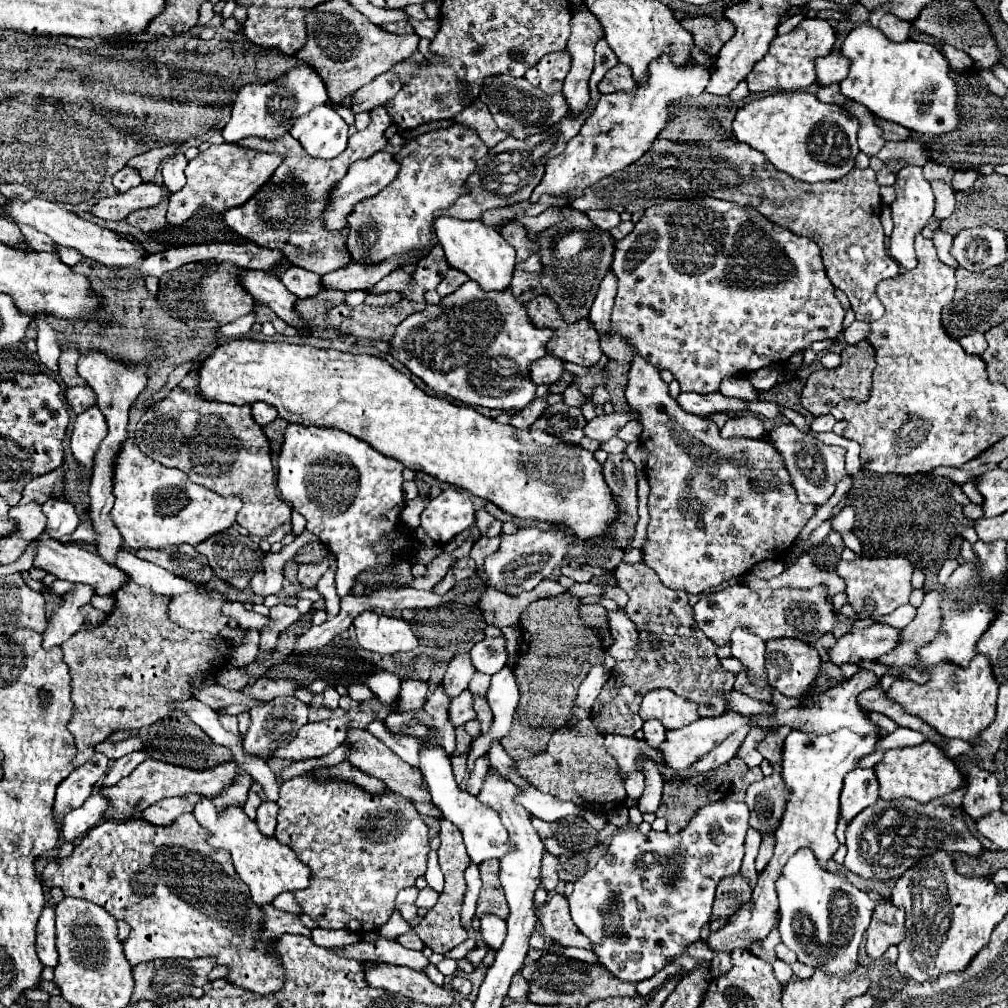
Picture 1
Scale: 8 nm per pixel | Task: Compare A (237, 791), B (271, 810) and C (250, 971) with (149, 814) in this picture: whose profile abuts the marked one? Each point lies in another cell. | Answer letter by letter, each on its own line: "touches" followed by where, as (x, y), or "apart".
A: apart
B: apart
C: touches (167, 824)

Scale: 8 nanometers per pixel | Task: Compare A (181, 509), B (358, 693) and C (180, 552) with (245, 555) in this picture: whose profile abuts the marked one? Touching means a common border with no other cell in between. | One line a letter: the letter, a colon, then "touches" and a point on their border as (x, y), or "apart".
A: touches (214, 535)
B: apart
C: touches (206, 560)

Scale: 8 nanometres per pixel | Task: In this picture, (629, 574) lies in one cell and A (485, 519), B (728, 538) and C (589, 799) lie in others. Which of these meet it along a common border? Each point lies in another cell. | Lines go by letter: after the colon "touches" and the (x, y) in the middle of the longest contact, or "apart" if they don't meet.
A: apart
B: touches (661, 580)
C: touches (595, 726)

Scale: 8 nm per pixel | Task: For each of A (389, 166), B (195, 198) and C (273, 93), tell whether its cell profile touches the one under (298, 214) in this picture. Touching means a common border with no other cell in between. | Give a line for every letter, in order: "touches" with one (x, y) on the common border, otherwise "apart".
A: touches (333, 190)
B: touches (269, 176)
C: touches (263, 138)

